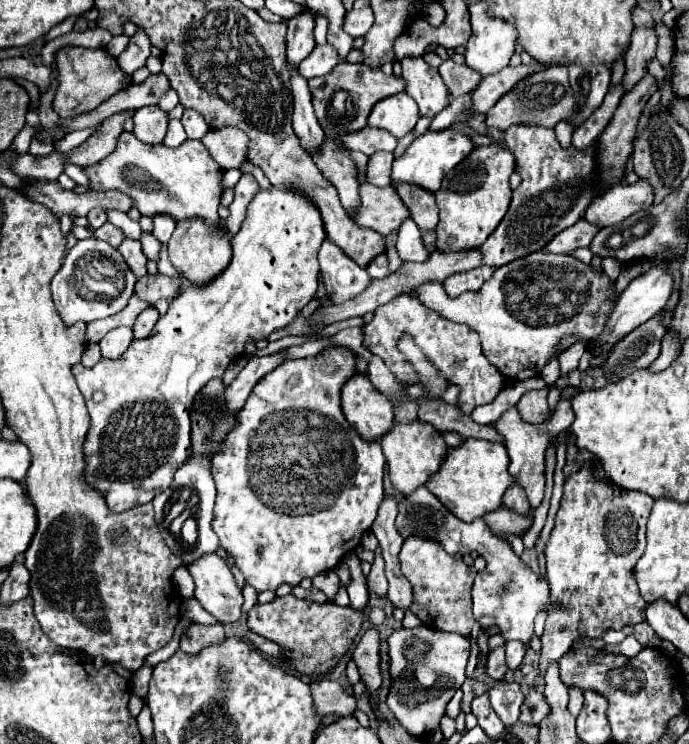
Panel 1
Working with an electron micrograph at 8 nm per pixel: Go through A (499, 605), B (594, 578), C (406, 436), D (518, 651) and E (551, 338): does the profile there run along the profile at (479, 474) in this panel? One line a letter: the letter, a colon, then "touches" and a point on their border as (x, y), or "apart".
A: touches (447, 507)
B: apart
C: touches (438, 467)
D: apart
E: apart

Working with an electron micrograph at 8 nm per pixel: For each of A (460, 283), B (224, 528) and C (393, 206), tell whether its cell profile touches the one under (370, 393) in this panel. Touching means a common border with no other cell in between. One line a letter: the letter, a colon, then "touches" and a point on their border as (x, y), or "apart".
A: apart
B: touches (344, 414)
C: apart

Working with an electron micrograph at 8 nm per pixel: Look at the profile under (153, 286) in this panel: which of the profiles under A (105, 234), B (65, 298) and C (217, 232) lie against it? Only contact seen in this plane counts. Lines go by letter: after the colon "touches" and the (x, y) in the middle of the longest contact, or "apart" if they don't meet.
A: apart
B: touches (133, 286)
C: touches (184, 276)

